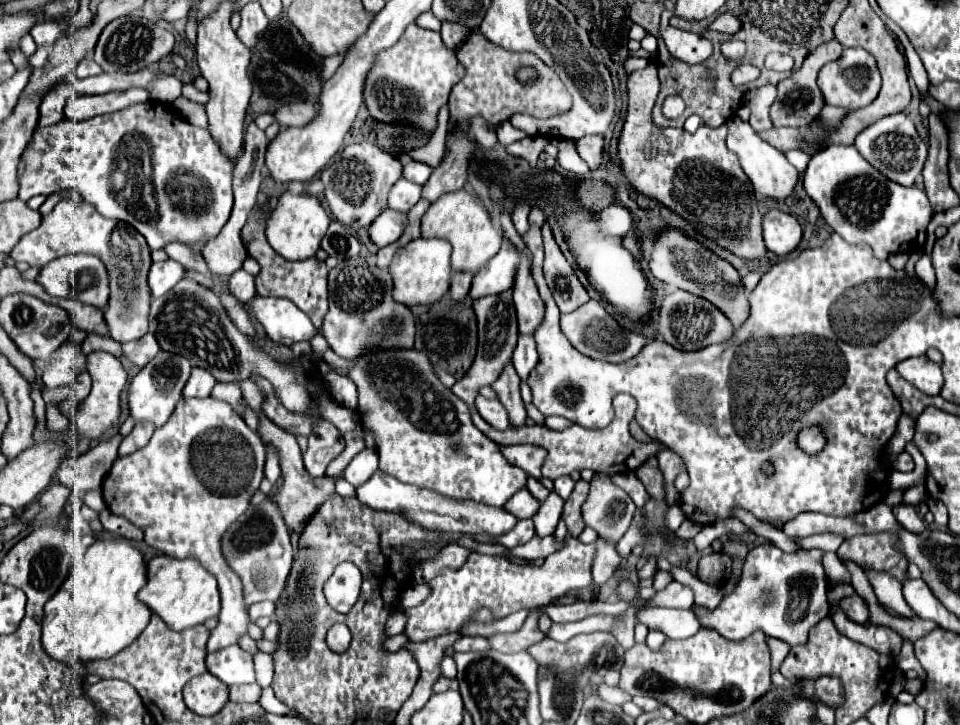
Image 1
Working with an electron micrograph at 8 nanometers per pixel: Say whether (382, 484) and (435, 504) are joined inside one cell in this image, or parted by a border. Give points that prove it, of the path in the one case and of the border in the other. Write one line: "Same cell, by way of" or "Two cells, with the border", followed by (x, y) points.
Same cell, by way of (391, 493)

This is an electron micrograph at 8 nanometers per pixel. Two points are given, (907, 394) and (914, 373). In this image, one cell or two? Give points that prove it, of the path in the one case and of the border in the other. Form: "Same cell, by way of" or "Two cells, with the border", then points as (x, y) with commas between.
Two cells, with the border (896, 368), (901, 377), (904, 377), (910, 384), (913, 384), (919, 391), (930, 396), (939, 395)

